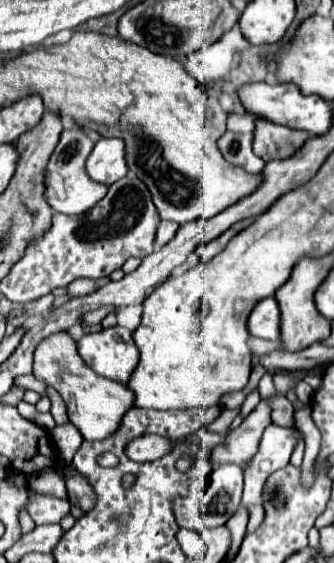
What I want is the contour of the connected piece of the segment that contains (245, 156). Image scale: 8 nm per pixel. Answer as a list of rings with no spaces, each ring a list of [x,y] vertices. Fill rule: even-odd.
[[[226,131],[218,141],[218,149],[228,163],[238,165],[248,173],[260,173],[264,169],[264,161],[252,151],[252,133]]]

